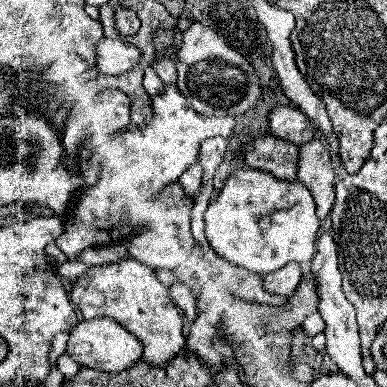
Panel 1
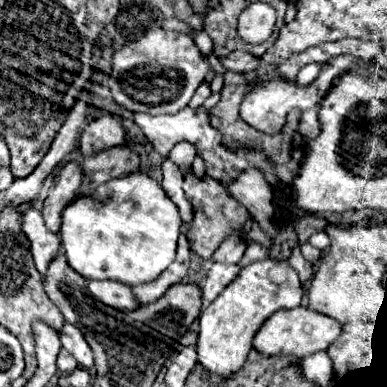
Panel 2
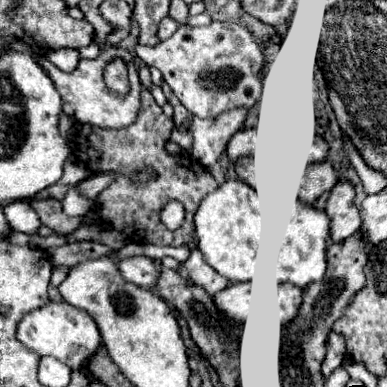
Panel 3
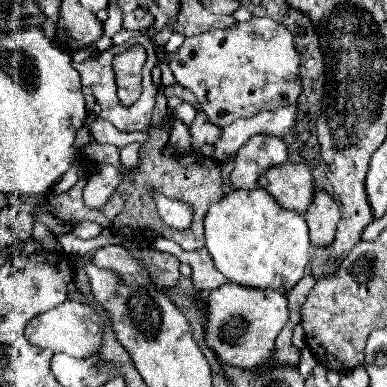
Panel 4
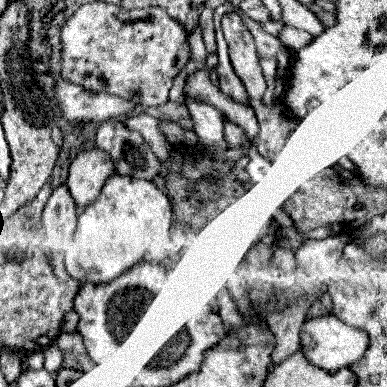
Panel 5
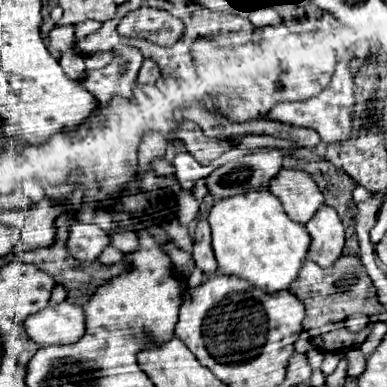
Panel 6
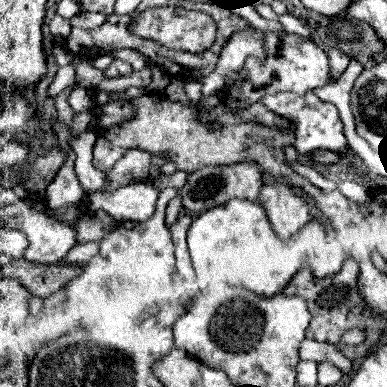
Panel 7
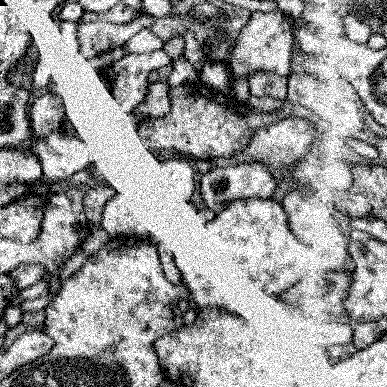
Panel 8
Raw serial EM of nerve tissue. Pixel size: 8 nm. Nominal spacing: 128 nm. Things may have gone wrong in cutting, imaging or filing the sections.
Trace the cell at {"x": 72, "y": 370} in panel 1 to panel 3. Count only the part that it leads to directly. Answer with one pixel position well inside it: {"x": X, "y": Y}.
{"x": 53, "y": 374}

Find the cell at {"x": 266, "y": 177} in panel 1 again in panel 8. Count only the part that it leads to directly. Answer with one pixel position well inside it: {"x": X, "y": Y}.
{"x": 249, "y": 248}

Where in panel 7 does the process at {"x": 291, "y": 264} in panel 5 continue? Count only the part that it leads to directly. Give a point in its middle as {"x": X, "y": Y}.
{"x": 81, "y": 253}

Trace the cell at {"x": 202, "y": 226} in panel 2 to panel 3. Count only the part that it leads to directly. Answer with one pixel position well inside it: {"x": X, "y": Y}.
{"x": 134, "y": 207}

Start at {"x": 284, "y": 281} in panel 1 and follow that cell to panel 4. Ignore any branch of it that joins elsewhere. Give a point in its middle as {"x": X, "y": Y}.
{"x": 241, "y": 325}

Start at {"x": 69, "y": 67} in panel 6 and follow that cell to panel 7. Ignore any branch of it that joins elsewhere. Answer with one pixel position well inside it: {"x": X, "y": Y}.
{"x": 65, "y": 76}

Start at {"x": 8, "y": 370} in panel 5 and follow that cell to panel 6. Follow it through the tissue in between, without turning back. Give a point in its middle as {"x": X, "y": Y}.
{"x": 357, "y": 363}

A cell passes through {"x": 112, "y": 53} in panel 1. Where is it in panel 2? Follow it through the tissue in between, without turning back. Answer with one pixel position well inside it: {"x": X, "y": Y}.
{"x": 238, "y": 62}

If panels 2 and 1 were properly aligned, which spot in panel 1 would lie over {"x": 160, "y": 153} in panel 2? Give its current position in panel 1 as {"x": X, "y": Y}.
{"x": 224, "y": 152}

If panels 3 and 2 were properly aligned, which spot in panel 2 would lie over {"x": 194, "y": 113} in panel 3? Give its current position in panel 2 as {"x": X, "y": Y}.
{"x": 175, "y": 111}

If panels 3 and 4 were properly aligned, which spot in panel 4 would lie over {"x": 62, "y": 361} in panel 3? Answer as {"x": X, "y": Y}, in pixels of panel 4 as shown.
{"x": 77, "y": 363}

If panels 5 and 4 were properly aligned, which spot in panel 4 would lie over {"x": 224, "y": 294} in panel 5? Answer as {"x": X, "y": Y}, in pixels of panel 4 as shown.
{"x": 171, "y": 281}

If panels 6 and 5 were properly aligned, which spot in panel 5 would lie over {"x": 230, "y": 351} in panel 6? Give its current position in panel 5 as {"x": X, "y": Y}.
{"x": 162, "y": 356}

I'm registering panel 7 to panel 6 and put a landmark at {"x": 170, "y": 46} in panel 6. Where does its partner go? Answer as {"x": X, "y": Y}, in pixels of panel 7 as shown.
{"x": 173, "y": 43}

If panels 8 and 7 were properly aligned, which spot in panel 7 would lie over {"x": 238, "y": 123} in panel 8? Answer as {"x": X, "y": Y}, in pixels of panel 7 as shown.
{"x": 217, "y": 129}

